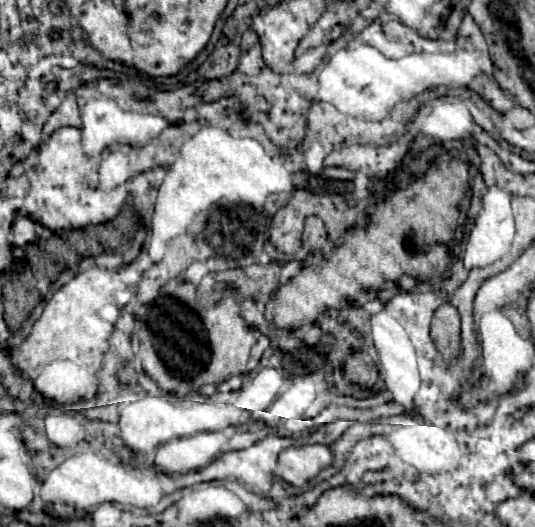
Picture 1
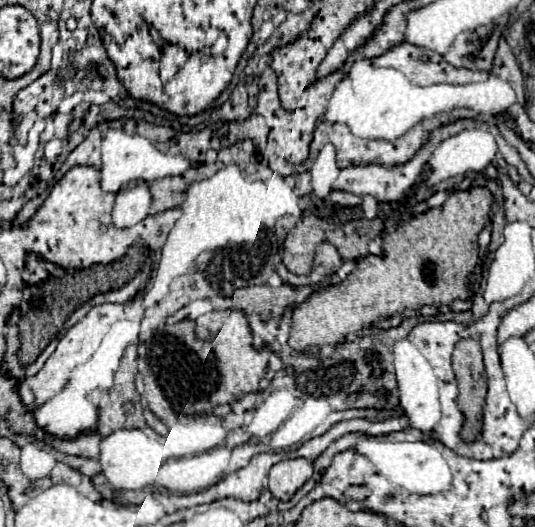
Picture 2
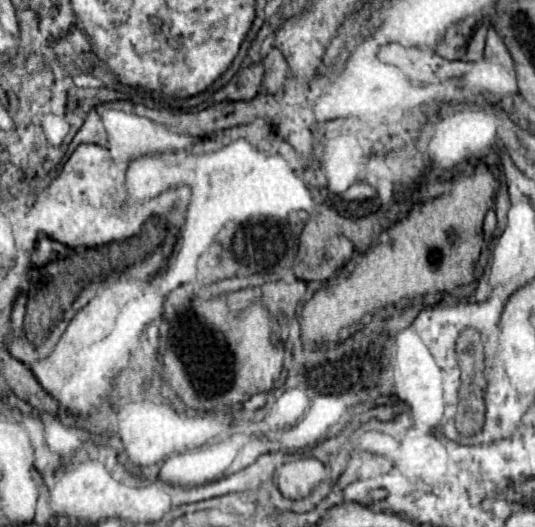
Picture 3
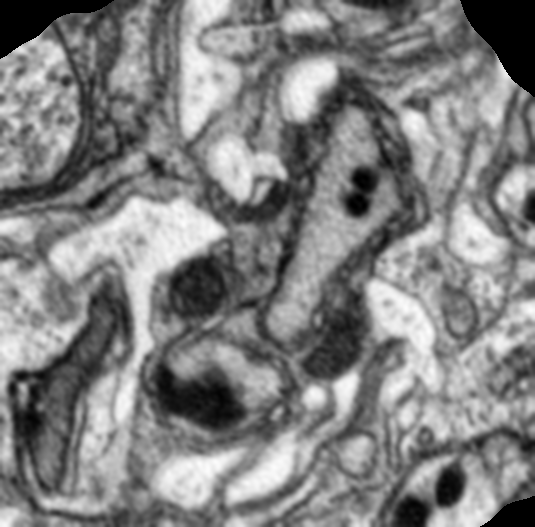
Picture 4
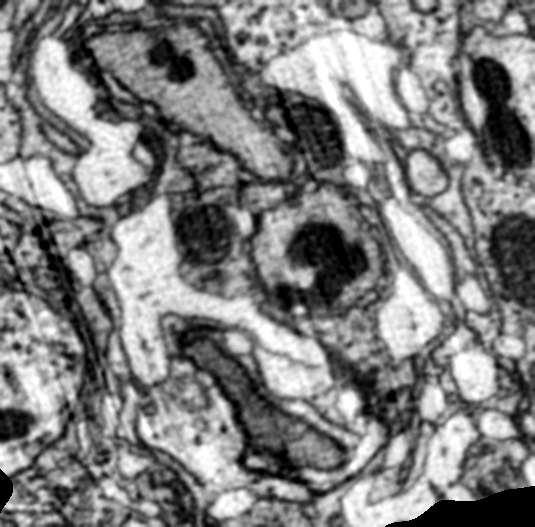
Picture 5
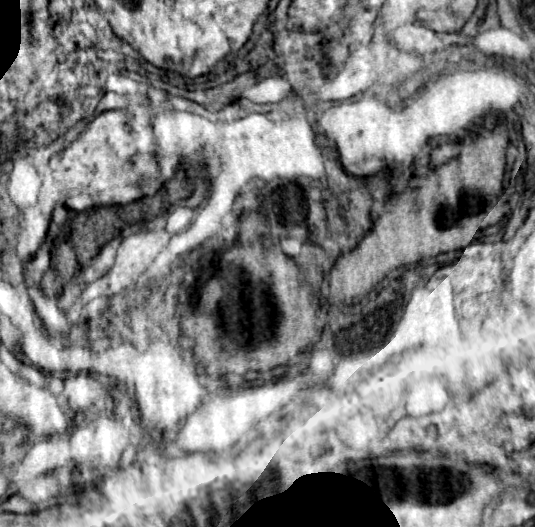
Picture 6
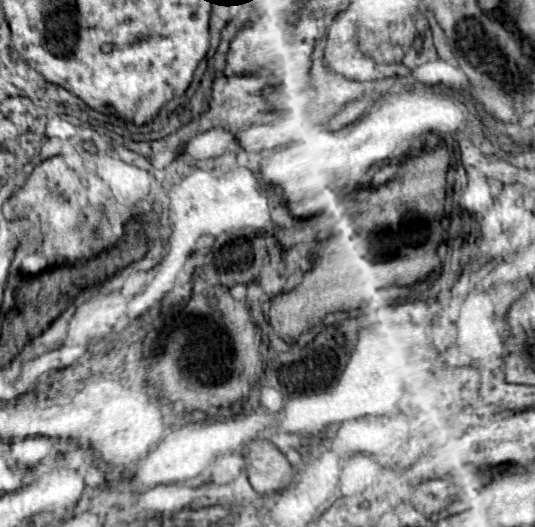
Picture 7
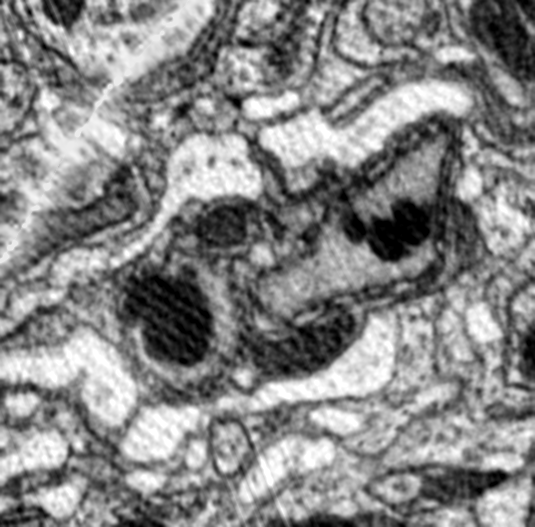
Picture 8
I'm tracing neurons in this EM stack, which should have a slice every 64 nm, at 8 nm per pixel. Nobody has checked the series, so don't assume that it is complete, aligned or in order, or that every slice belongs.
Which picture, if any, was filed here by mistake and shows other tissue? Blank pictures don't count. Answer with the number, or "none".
none

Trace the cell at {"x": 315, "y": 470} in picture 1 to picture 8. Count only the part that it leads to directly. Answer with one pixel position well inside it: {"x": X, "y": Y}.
{"x": 230, "y": 446}

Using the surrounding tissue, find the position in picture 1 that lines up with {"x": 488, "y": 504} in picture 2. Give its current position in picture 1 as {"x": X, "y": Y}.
{"x": 486, "y": 474}

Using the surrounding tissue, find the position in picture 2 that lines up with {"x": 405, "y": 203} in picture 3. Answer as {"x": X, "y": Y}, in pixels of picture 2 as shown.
{"x": 391, "y": 212}

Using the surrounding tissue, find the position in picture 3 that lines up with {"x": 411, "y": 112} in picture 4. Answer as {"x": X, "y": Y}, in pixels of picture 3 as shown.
{"x": 524, "y": 204}

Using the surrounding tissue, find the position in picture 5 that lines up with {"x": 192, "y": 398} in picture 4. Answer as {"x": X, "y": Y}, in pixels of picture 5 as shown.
{"x": 328, "y": 272}

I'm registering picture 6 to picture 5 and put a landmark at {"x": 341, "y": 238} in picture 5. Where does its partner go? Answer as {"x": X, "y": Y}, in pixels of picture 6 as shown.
{"x": 253, "y": 340}

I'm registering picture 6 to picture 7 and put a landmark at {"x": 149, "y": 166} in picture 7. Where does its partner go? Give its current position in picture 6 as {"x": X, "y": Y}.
{"x": 203, "y": 111}

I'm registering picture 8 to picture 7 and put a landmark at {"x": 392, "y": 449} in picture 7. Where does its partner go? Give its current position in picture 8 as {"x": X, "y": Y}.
{"x": 364, "y": 435}

